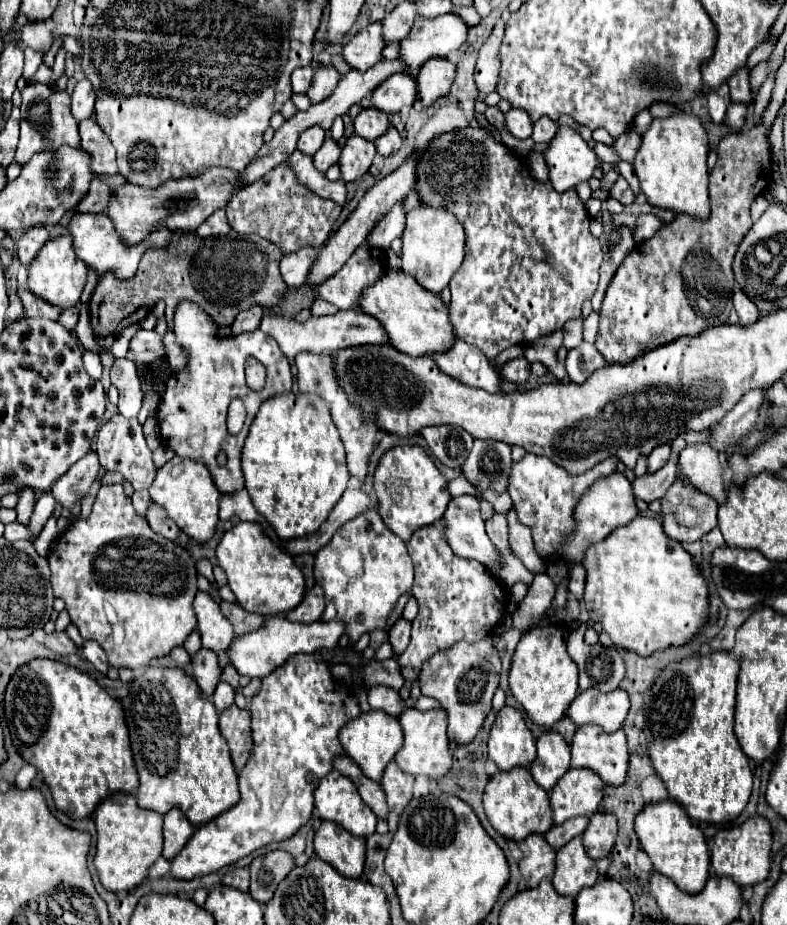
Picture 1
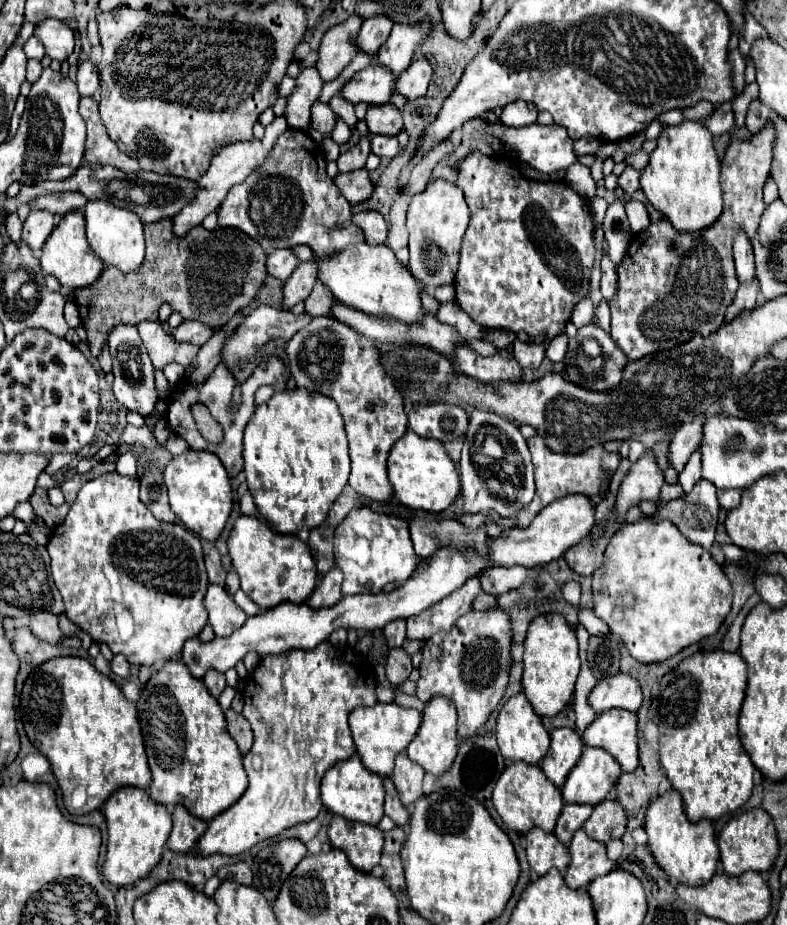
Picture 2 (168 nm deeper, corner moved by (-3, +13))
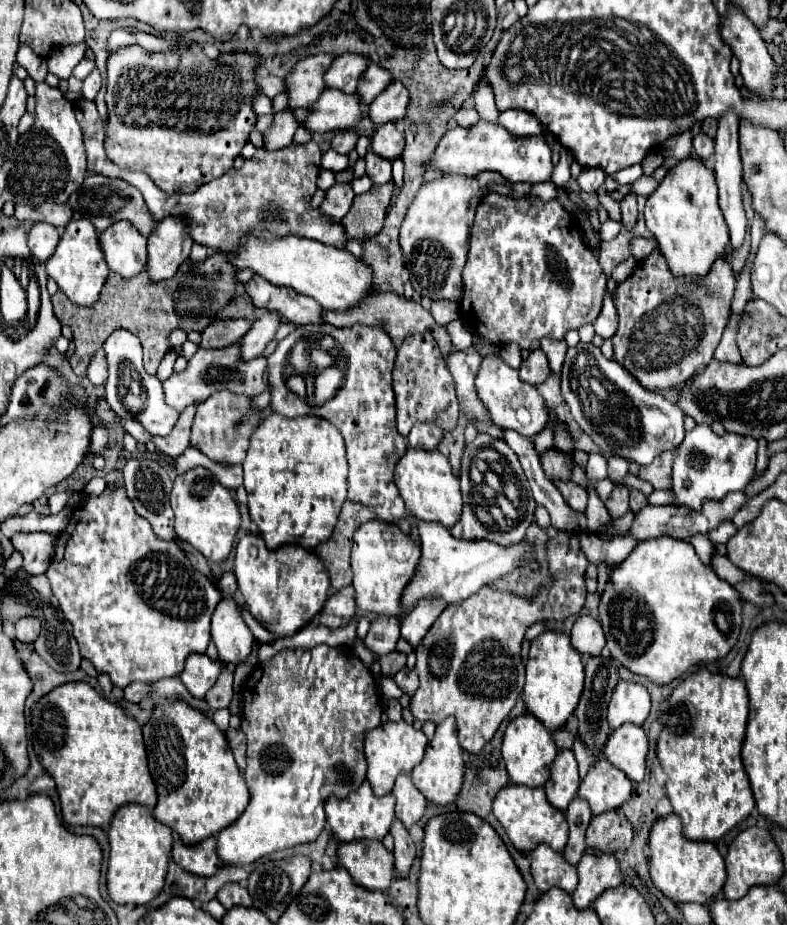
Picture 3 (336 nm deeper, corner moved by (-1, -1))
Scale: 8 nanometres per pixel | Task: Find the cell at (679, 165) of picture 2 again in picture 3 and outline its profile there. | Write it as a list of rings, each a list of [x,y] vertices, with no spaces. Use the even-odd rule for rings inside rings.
[[[690,156],[668,172],[656,192],[648,198],[644,220],[648,230],[658,240],[670,272],[676,276],[704,278],[712,264],[728,254],[728,226],[718,206],[714,174],[702,164],[700,158]]]

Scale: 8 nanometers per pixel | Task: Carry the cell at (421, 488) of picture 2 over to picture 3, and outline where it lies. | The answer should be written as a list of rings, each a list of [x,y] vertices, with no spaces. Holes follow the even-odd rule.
[[[408,448],[394,470],[394,482],[400,490],[400,496],[404,498],[406,510],[418,520],[440,522],[446,528],[452,528],[460,520],[460,512],[462,512],[460,482],[454,476],[448,458],[442,452]]]

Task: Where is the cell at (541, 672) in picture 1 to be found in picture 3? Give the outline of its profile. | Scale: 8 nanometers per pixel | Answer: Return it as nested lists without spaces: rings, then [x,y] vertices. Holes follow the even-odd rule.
[[[546,630],[532,640],[530,656],[526,662],[526,686],[524,700],[526,710],[536,716],[548,730],[558,730],[566,724],[570,714],[576,710],[580,694],[584,688],[584,664],[580,652],[576,652],[570,644],[570,636]]]

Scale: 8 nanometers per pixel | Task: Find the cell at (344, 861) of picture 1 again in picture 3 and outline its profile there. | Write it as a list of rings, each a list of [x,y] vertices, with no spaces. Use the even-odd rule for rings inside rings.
[[[356,840],[340,844],[340,866],[368,890],[388,890],[394,880],[394,858],[378,840]]]

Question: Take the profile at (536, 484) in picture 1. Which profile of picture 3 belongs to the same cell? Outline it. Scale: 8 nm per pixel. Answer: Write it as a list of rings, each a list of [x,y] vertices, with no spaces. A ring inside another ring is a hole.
[[[548,450],[548,452],[540,454],[540,458],[542,458],[542,468],[550,480],[552,478],[570,480],[570,460],[566,458],[564,452]]]

